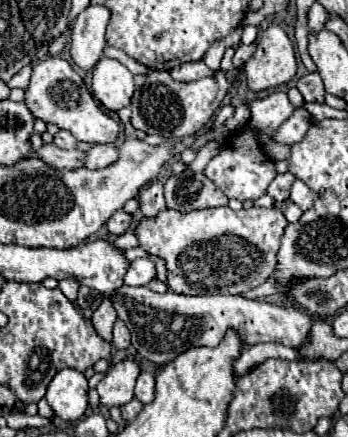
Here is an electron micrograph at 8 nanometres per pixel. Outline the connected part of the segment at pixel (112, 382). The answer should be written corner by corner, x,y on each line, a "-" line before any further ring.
124,360
112,366
106,376
98,382
96,390
100,394
100,404
106,408
124,406
134,398
134,384
140,368
132,360

